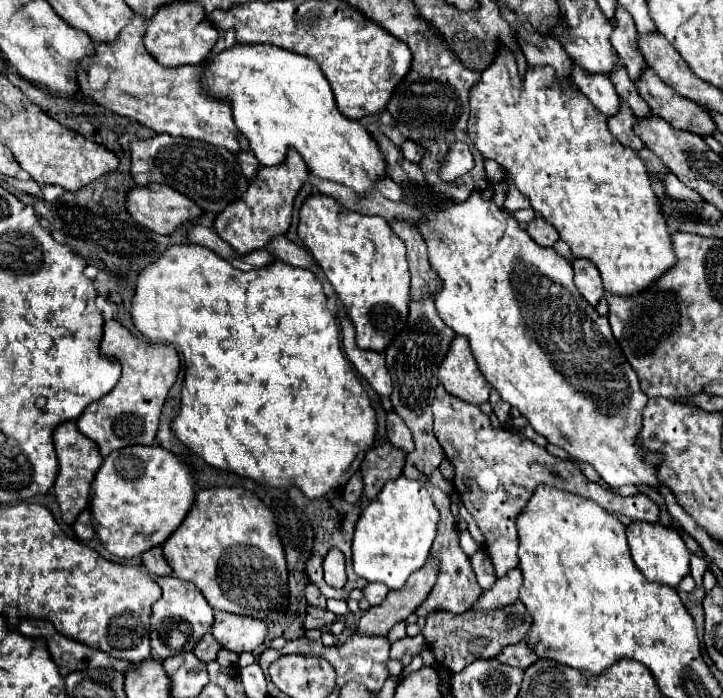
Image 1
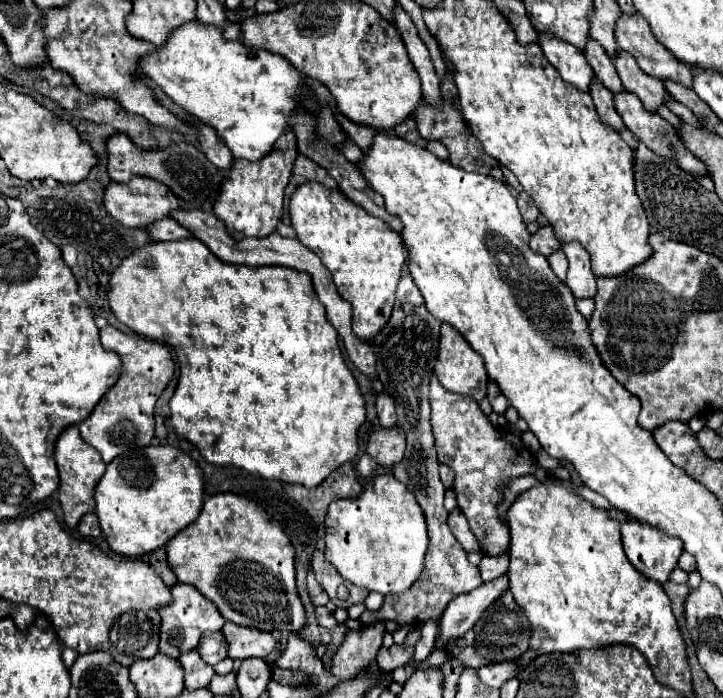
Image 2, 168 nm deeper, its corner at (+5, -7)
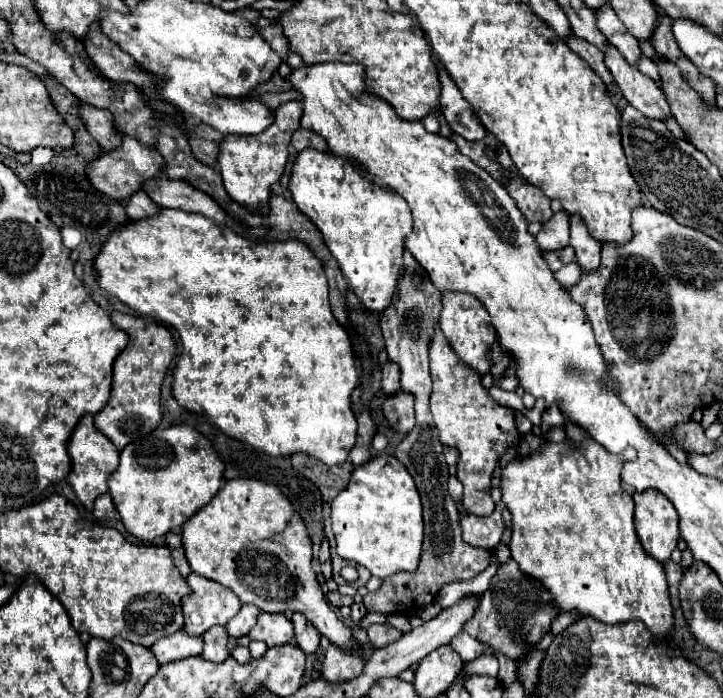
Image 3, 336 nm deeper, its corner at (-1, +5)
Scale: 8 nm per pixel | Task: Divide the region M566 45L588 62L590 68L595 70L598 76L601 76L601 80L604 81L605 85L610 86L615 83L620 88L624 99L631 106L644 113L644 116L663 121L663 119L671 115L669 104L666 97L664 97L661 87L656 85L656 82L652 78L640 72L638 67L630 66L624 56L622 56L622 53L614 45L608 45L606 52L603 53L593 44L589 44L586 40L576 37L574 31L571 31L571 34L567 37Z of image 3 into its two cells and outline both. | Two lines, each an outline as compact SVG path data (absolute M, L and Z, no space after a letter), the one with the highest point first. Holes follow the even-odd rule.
M571 31L571 34L567 37L566 45L588 62L590 68L595 70L598 76L601 76L601 80L604 81L605 85L610 86L614 83L611 72L604 65L604 53L599 48L589 44L584 39L576 37L574 31Z
M614 45L606 47L604 65L611 72L624 99L644 113L644 116L663 121L671 115L661 87L656 85L652 78L640 72L638 67L630 66Z

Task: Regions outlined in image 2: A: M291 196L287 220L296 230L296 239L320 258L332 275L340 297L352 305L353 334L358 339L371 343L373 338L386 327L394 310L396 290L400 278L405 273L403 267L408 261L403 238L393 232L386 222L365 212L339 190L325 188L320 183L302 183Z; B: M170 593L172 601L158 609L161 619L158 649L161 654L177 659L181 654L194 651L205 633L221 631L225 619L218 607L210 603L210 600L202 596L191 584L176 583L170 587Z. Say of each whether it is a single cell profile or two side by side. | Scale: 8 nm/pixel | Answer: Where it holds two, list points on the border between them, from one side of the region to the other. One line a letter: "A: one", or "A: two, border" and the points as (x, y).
A: one
B: one

